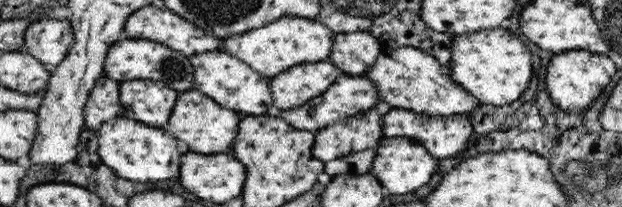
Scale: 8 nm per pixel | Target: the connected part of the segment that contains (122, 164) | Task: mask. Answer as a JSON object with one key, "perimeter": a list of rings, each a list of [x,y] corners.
{"perimeter":[[[124,116],[103,122],[96,130],[100,142],[100,158],[106,166],[110,166],[118,176],[136,182],[156,182],[178,176],[180,168],[180,152],[176,138],[170,130],[148,128],[144,123]]]}

